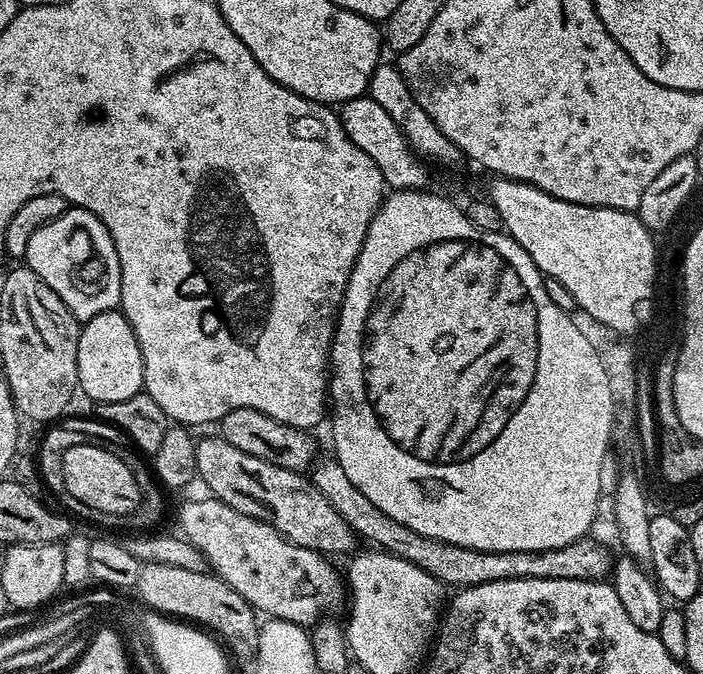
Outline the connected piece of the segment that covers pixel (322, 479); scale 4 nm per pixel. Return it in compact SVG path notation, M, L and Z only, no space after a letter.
M323 458L317 459L311 465L310 479L314 487L334 506L334 510L338 510L338 514L342 514L342 518L349 524L361 541L369 540L372 543L369 545L388 552L391 556L402 558L422 570L426 570L435 580L439 580L445 586L453 584L453 589L456 590L473 588L486 582L517 580L518 578L604 580L614 567L613 557L608 557L607 550L598 541L592 540L593 538L576 540L570 546L562 546L558 550L542 550L541 552L483 552L482 550L470 550L462 546L454 546L434 538L426 538L422 534L414 534L414 530L410 530L410 526L402 526L402 522L394 522L394 518L390 518L390 514L382 514L382 510L378 510L378 506L374 506L374 502L370 502L370 498L366 498L366 494L362 494L362 490L358 490L358 486L354 486L354 482L350 482L350 478L346 478L346 470L342 470L342 466L334 458L328 458L328 460L323 460Z

